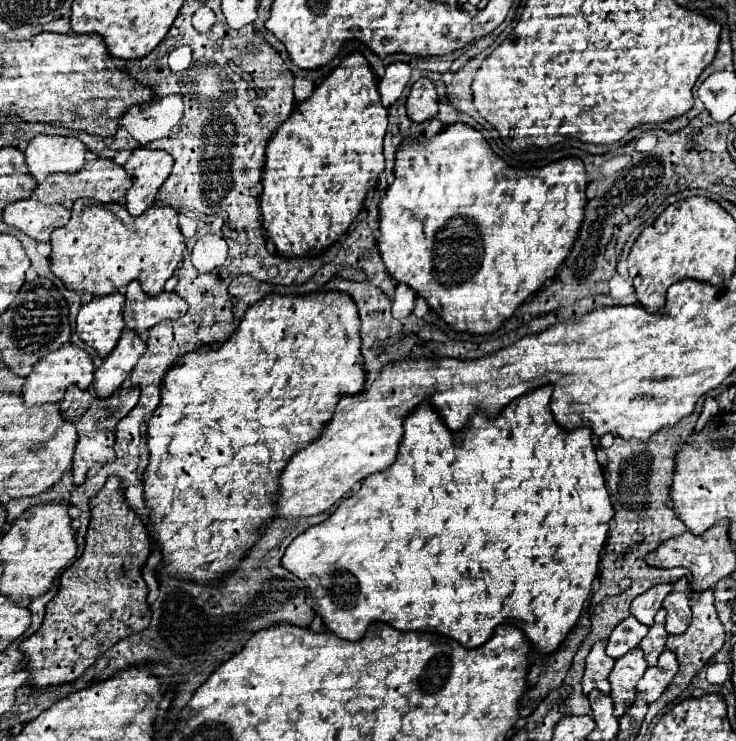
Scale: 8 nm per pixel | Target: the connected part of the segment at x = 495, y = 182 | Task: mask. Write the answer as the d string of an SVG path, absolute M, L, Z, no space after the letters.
M462 123L446 127L438 135L434 135L432 139L426 139L424 143L416 143L416 139L410 139L404 145L400 145L400 149L396 153L394 175L396 175L396 181L386 189L386 195L378 205L380 207L378 251L380 251L380 257L384 261L384 267L394 281L408 285L420 297L424 297L426 303L446 321L446 325L450 325L458 333L488 335L488 333L494 333L496 329L500 329L502 323L514 315L518 305L522 305L530 295L534 295L544 285L546 279L554 277L556 269L562 265L562 261L570 253L572 243L578 235L582 217L584 217L586 171L584 171L584 163L580 159L568 157L568 159L556 161L544 169L528 169L528 171L526 169L512 169L488 147L488 143L480 135L480 131L474 131L472 127L462 125Z

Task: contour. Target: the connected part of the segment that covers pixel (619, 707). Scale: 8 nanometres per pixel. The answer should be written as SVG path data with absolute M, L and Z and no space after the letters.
M636 647L616 659L616 665L610 673L610 685L612 685L610 697L614 701L616 717L622 717L634 703L636 683L642 679L646 669L648 669L648 665L644 661L644 653L640 647Z

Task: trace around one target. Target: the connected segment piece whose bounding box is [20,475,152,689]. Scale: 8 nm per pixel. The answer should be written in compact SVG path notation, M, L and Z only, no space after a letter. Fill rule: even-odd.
M108 477L106 485L90 497L90 525L86 531L86 547L80 559L76 559L60 577L60 589L46 607L42 627L20 643L20 651L26 657L26 669L34 687L52 687L60 683L76 681L104 651L116 645L120 639L144 631L150 625L150 609L146 603L148 587L142 579L142 567L150 557L152 545L146 531L146 523L132 507L128 507L120 477Z

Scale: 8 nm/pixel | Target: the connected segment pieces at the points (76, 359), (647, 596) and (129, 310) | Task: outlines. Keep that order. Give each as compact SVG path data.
M68 343L68 345L60 347L58 351L46 355L44 359L40 359L34 365L32 373L26 377L26 383L22 387L22 399L24 399L26 407L38 407L44 403L60 403L70 385L78 385L80 389L88 389L92 379L94 379L94 365L92 365L90 355L84 349Z
M656 585L652 589L648 589L646 593L638 595L634 601L632 601L632 607L630 607L630 613L644 625L652 625L654 623L654 615L656 611L662 607L662 601L664 597L672 591L672 585Z
M132 281L126 287L126 305L124 305L124 321L126 329L144 335L156 323L166 319L178 319L188 311L188 303L178 297L178 293L162 291L156 297L150 297L142 291L138 281Z

